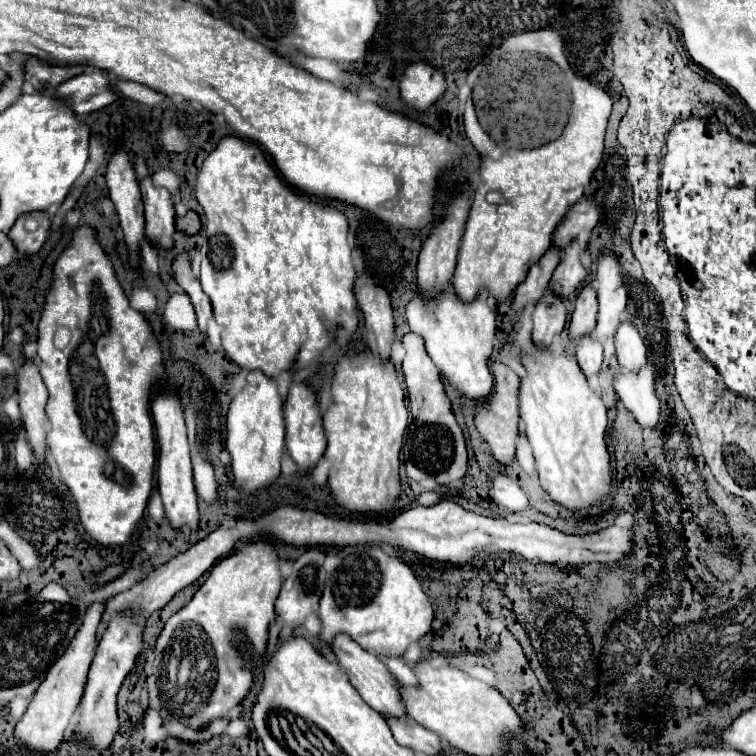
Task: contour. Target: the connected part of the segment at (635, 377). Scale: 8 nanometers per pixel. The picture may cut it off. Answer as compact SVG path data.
M644 366L640 374L618 374L614 378L614 388L624 406L634 414L636 422L644 430L658 428L660 424L660 398L656 392L656 378L650 366Z

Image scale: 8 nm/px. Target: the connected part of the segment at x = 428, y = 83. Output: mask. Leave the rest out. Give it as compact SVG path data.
M410 64L404 72L404 80L400 80L402 100L418 110L426 110L432 102L438 100L444 90L444 78L426 64Z

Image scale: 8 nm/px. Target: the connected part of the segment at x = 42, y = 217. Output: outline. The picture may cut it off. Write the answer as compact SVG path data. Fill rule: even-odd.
M32 212L32 216L20 216L12 230L8 232L8 238L12 240L16 252L20 256L34 256L42 248L46 236L50 230L50 220L48 212ZM26 218L34 218L34 230L26 228Z

